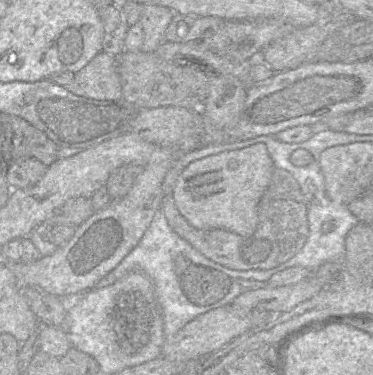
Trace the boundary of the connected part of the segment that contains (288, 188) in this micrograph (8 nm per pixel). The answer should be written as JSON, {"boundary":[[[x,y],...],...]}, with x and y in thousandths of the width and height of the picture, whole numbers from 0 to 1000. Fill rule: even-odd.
{"boundary":[[[737,448],[724,491],[689,552],[692,597],[670,632],[601,611],[531,611],[480,565],[461,517],[437,520],[432,555],[461,613],[552,688],[627,720],[727,717],[786,685],[812,661],[828,627],[823,536],[777,459]]]}

